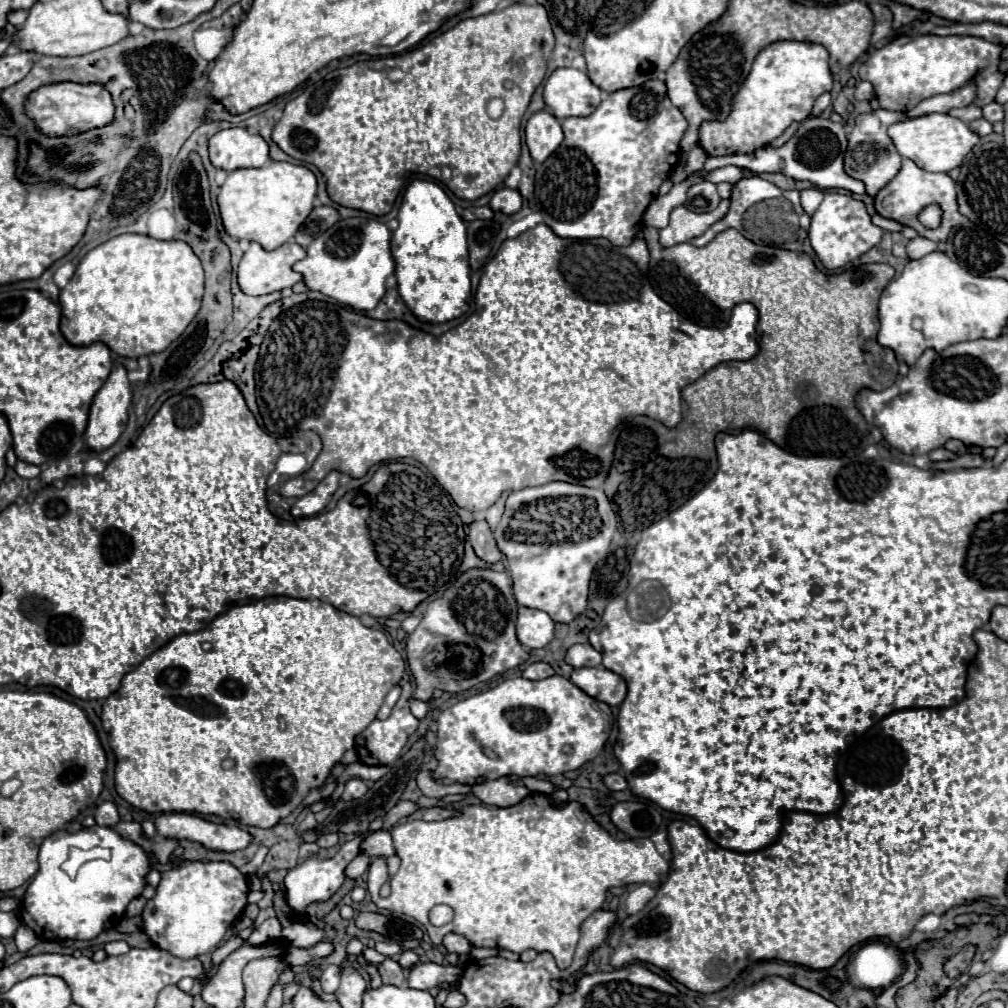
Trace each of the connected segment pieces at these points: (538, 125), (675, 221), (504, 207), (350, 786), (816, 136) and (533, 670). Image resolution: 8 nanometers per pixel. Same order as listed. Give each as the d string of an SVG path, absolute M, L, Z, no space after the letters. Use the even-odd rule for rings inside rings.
M547 108L535 112L525 126L525 140L535 162L543 162L563 140L561 122Z
M722 199L717 208L709 214L695 214L695 212L689 212L685 206L673 208L669 216L669 226L659 230L659 242L663 246L689 242L691 238L703 234L703 230L707 230L711 222L717 222L719 218L723 218L723 214L727 214L729 210L729 204L728 199Z
M503 186L499 190L495 190L489 206L497 212L505 212L505 214L515 214L521 210L521 194L517 188L509 188L509 186Z
M349 780L347 784L345 784L345 790L343 790L343 800L353 800L353 798L361 798L363 794L367 792L367 786L365 786L365 782L363 780Z
M811 116L799 124L799 130L781 146L781 148L759 148L753 154L743 154L743 156L709 156L705 162L705 170L717 170L729 164L735 164L739 168L745 168L753 174L763 174L763 172L781 172L793 180L807 180L819 190L849 190L855 194L865 192L865 184L861 180L851 178L843 170L843 158L847 150L847 136L845 136L845 126L831 122L829 118L821 116Z
M533 662L523 670L523 676L527 680L543 680L543 678L549 678L553 674L555 674L553 668L549 664L545 664L545 662Z

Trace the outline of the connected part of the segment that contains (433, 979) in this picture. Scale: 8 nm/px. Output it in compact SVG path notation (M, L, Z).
M419 962L411 968L407 984L417 990L429 990L441 984L453 984L459 980L463 970L459 966L441 966L433 962Z

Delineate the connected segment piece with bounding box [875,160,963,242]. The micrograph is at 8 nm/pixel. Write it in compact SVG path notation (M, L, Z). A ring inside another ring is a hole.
M903 160L903 166L899 170L899 174L885 186L879 190L879 194L875 196L875 208L877 212L883 216L883 218L891 218L891 220L897 220L905 226L911 226L919 232L919 236L925 236L925 238L931 238L935 242L941 242L947 238L951 226L957 226L961 222L961 214L959 214L959 208L957 208L957 194L955 194L955 182L951 180L949 174L935 174L935 172L927 172L923 168L919 168L915 162L911 160ZM927 204L939 204L943 208L943 224L937 228L937 230L929 230L925 228L919 220L917 220L917 214L921 212L923 206Z

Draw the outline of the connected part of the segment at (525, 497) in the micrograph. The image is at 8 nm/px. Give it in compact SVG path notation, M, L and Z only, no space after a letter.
M549 482L537 488L523 488L511 492L505 504L505 514L495 528L499 550L507 556L507 568L513 578L513 592L519 606L547 612L555 622L571 622L587 606L589 580L599 560L607 556L609 542L617 530L617 516L609 498L601 488L587 488L583 484Z

